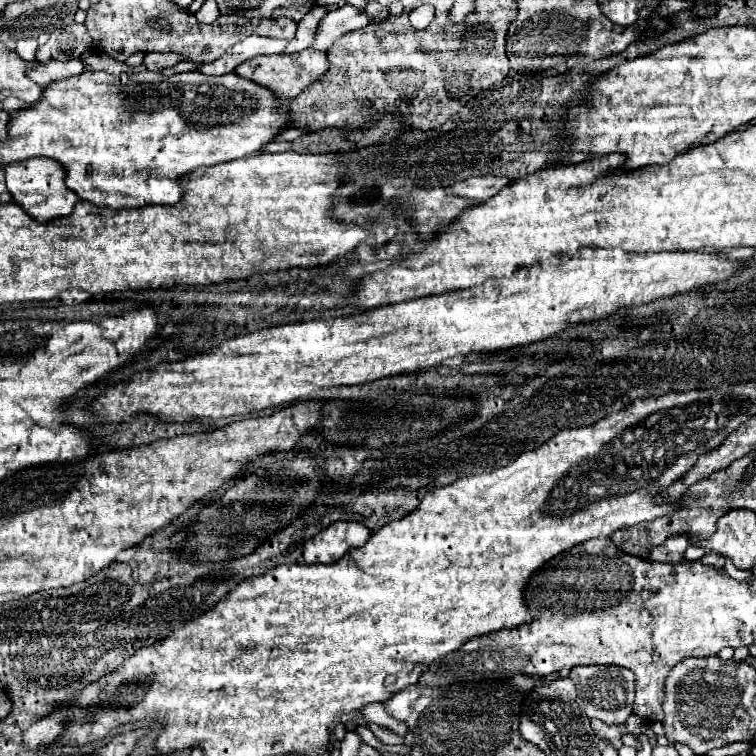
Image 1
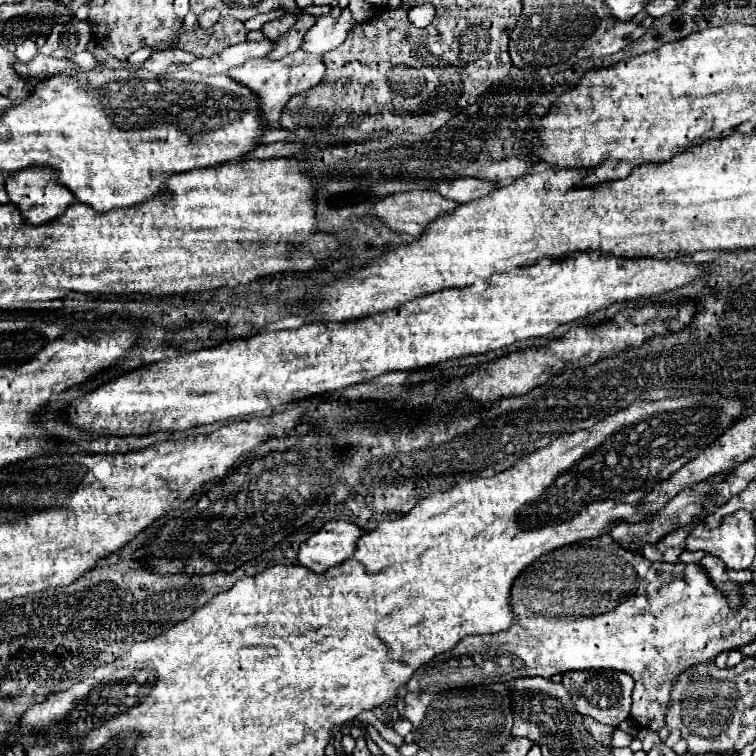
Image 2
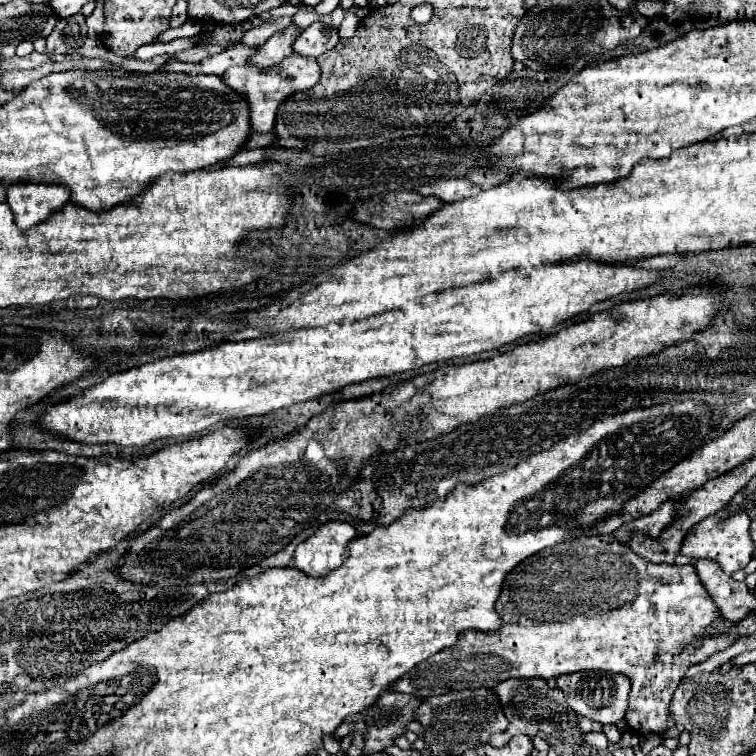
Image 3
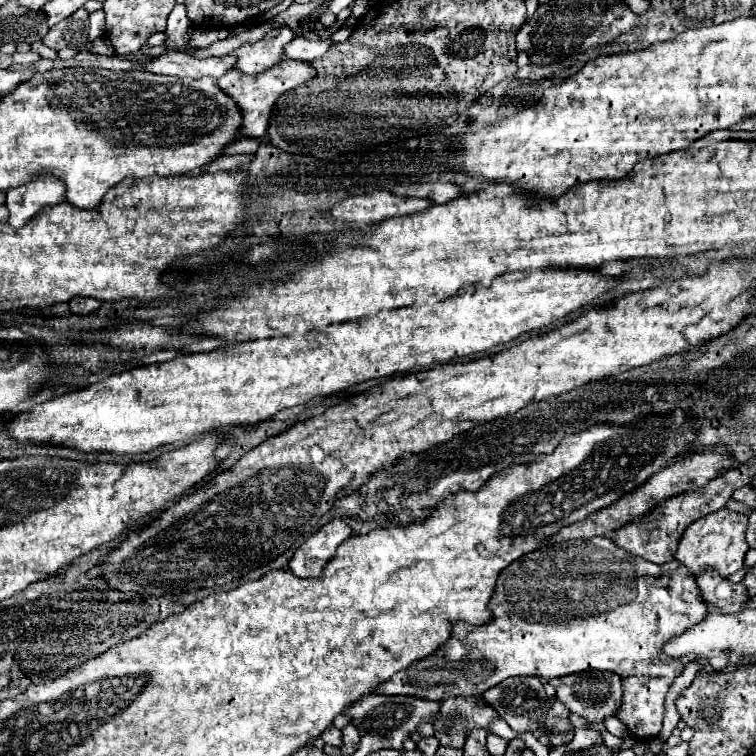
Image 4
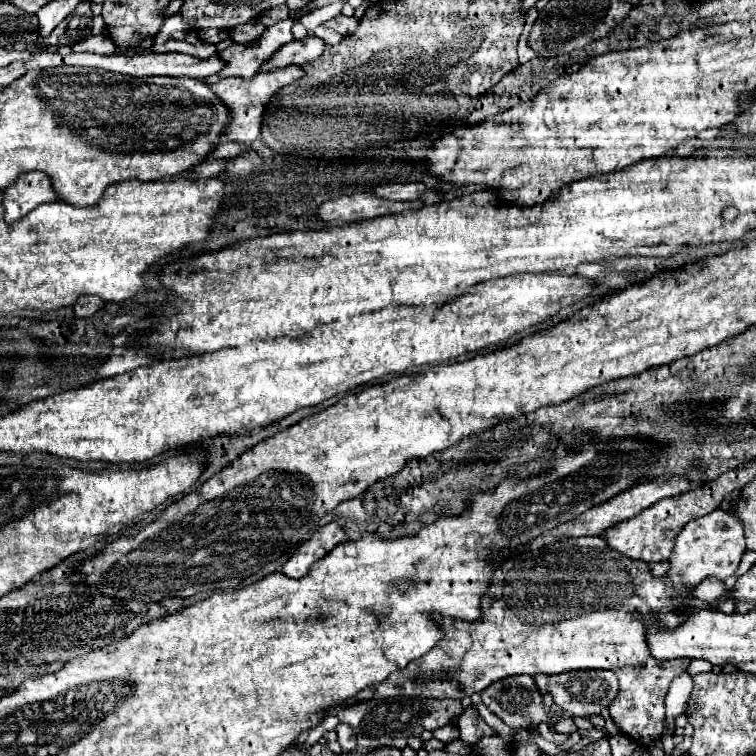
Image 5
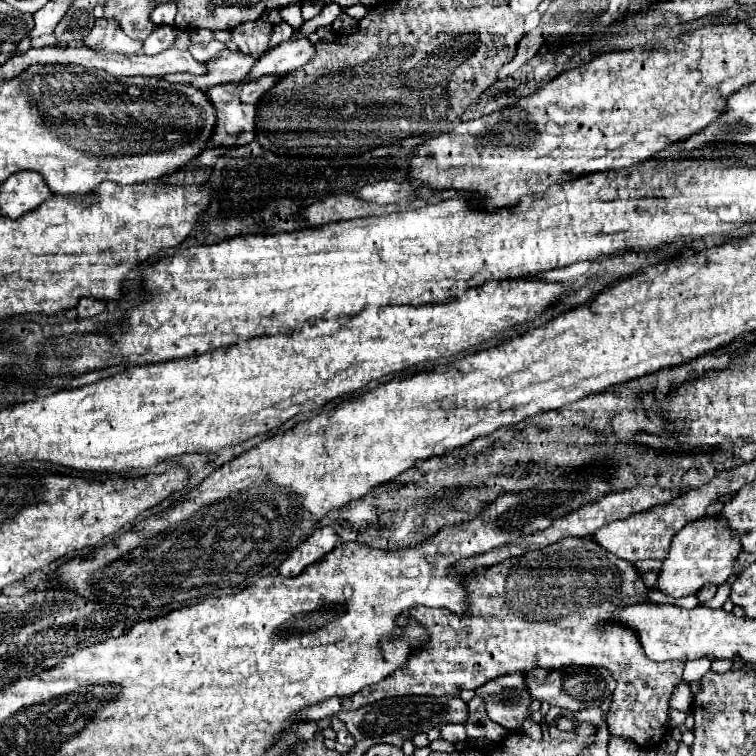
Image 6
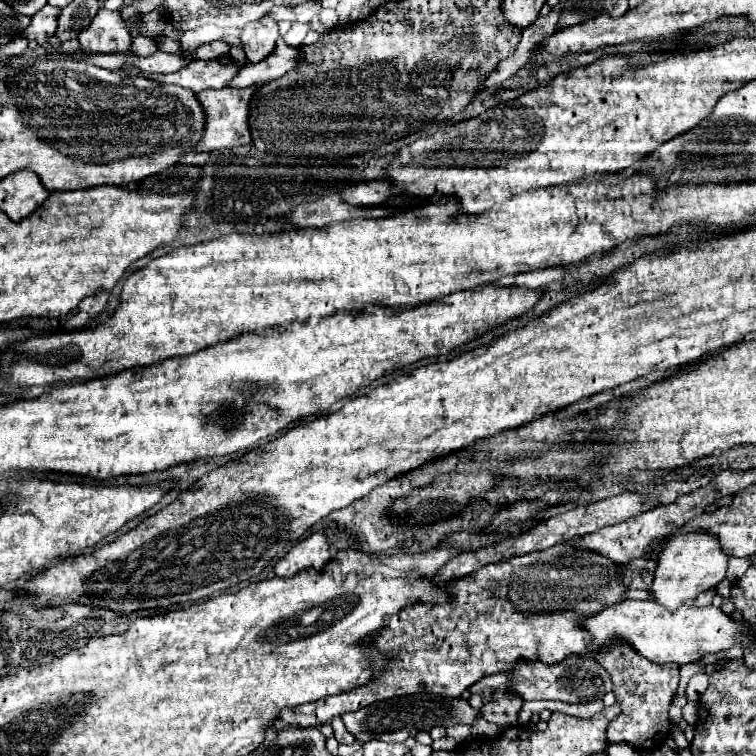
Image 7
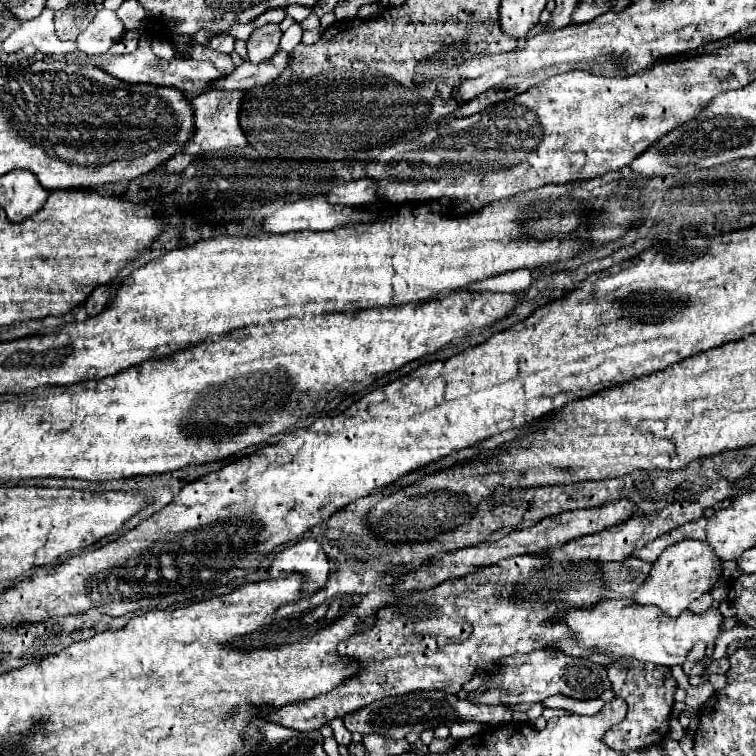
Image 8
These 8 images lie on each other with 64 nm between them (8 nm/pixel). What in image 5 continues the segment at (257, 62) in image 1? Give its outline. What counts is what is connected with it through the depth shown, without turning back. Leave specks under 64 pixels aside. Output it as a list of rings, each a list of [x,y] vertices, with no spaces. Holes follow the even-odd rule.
[[[290,64],[290,66],[284,66],[284,68],[272,70],[272,72],[260,72],[258,76],[252,76],[250,80],[244,80],[244,78],[222,78],[216,84],[212,84],[214,92],[218,94],[218,98],[226,100],[226,104],[230,104],[230,108],[234,112],[234,120],[230,122],[230,132],[226,132],[226,136],[222,136],[222,142],[232,140],[232,142],[250,146],[260,136],[264,110],[266,110],[270,98],[274,98],[282,88],[294,84],[296,80],[300,80],[304,76],[306,76],[306,72],[300,66]]]

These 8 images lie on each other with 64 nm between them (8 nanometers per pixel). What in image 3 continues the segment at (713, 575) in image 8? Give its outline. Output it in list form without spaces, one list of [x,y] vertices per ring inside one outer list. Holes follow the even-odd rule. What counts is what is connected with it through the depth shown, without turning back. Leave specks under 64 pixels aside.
[[[718,512],[706,520],[698,522],[686,534],[680,552],[686,556],[694,556],[694,558],[716,560],[726,574],[734,574],[738,570],[744,570],[748,566],[748,562],[752,560],[752,554],[754,554],[754,542],[750,538],[750,516],[746,512],[736,512],[736,514],[730,514],[722,522],[722,516]]]

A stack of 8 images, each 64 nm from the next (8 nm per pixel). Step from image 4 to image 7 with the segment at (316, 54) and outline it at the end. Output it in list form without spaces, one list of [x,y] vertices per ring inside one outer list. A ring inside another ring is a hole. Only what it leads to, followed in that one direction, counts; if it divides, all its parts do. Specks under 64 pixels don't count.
[[[278,40],[274,52],[266,56],[266,60],[246,64],[246,68],[242,68],[242,72],[230,82],[230,86],[246,88],[252,84],[266,84],[294,70],[298,64],[300,64],[300,48],[288,46],[284,40]]]

